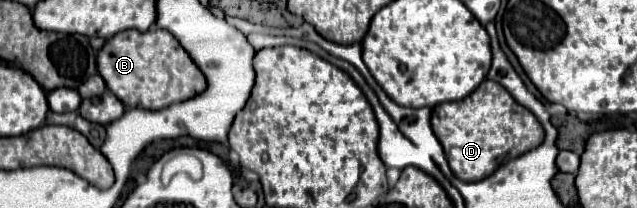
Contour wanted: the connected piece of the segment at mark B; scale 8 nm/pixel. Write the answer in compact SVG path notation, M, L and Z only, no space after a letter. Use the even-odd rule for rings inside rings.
M160 28L148 32L124 30L114 34L98 50L96 68L106 86L130 108L140 106L146 110L160 110L206 90L206 78L188 52L168 30Z

